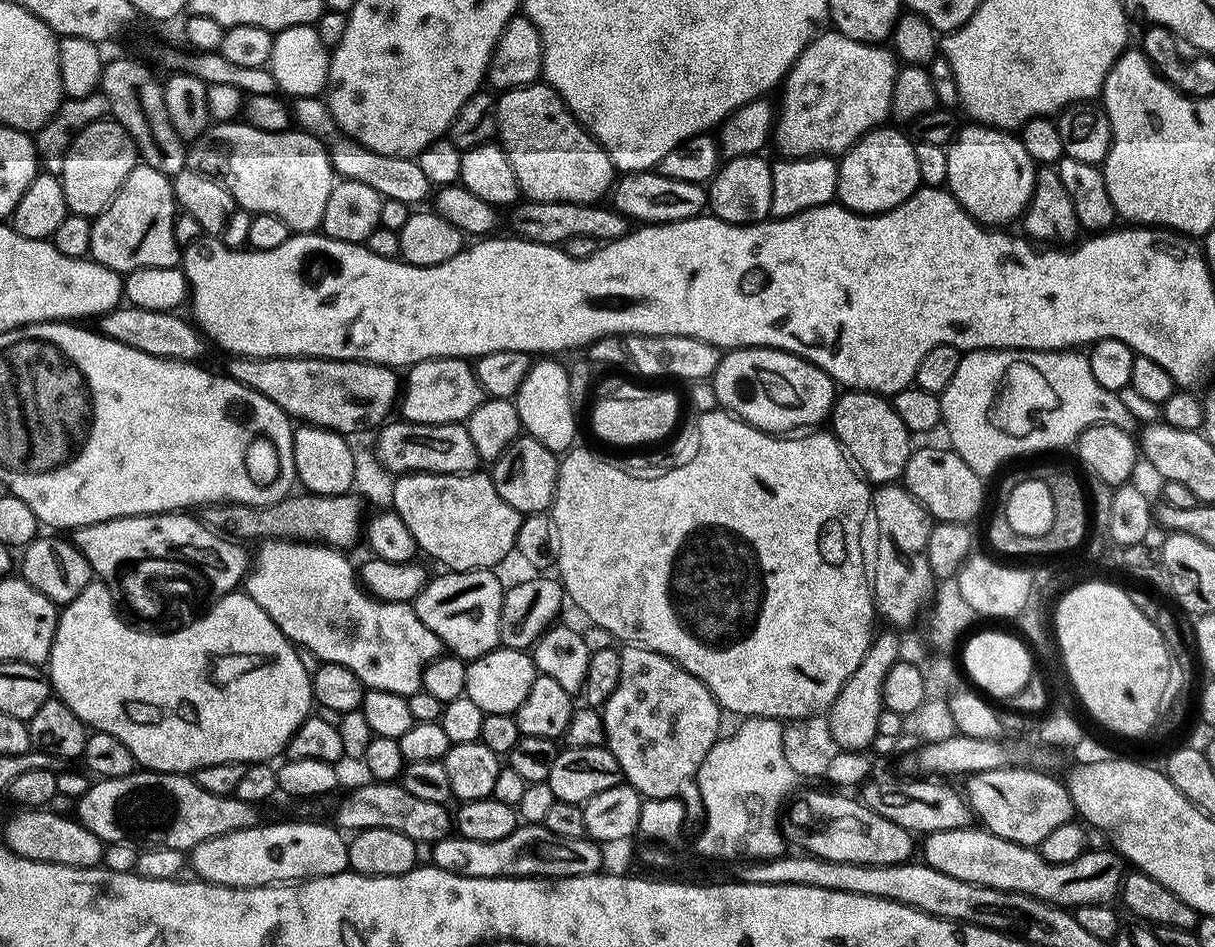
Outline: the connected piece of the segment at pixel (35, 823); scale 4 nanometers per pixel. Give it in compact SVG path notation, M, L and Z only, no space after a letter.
M24 810L16 816L4 828L3 843L16 856L26 858L30 862L38 862L39 864L53 864L54 866L62 866L63 868L99 868L105 862L104 851L106 845L103 840L98 838L98 834L90 834L90 830L86 830L86 826L82 826L79 820L71 815L59 816L53 810Z

